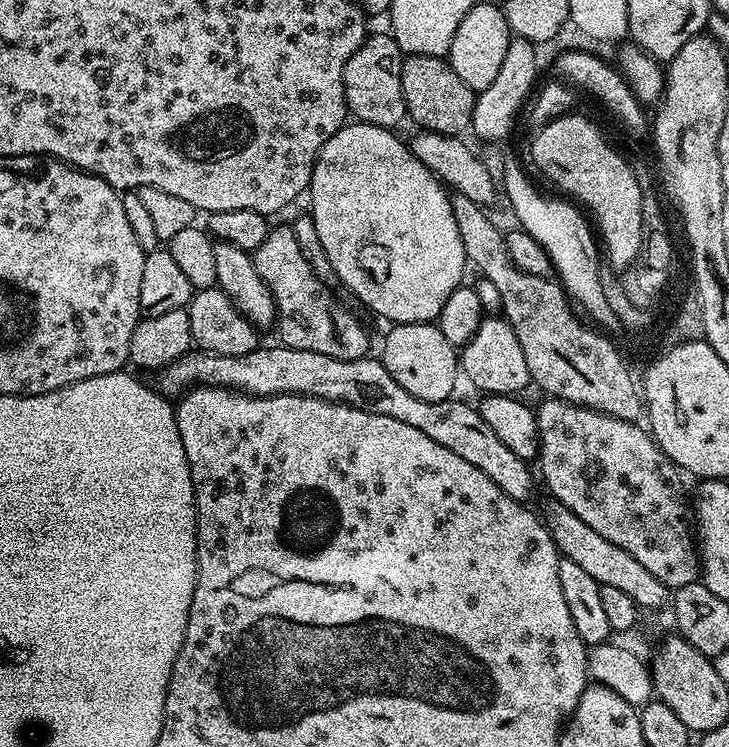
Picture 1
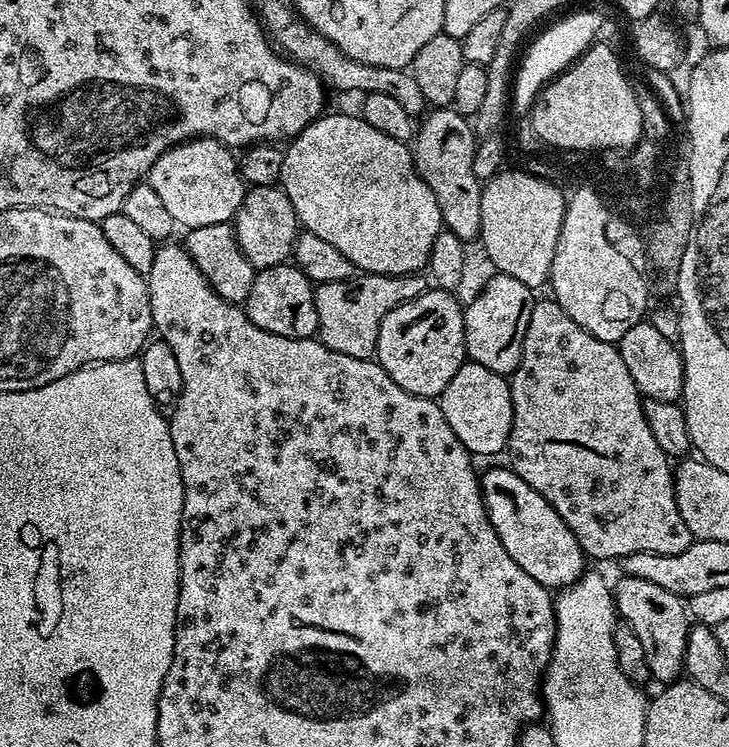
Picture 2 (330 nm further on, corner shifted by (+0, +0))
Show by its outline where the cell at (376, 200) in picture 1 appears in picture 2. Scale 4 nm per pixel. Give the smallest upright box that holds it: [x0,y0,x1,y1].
[279,112,442,276]

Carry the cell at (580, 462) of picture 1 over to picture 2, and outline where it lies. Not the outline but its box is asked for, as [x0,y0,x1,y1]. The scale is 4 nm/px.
[506,298,694,561]

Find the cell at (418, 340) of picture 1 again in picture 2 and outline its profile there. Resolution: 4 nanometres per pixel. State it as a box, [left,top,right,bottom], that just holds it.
[375,290,466,397]

